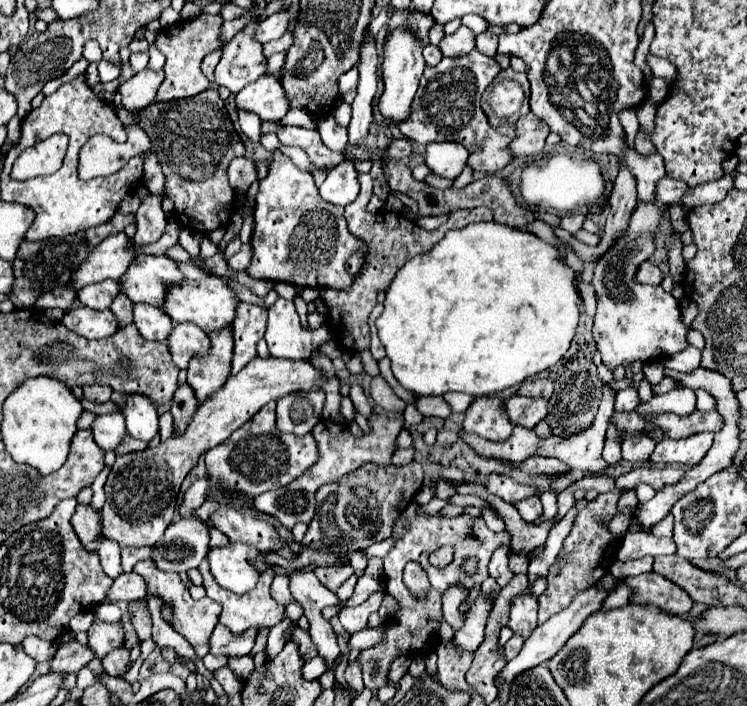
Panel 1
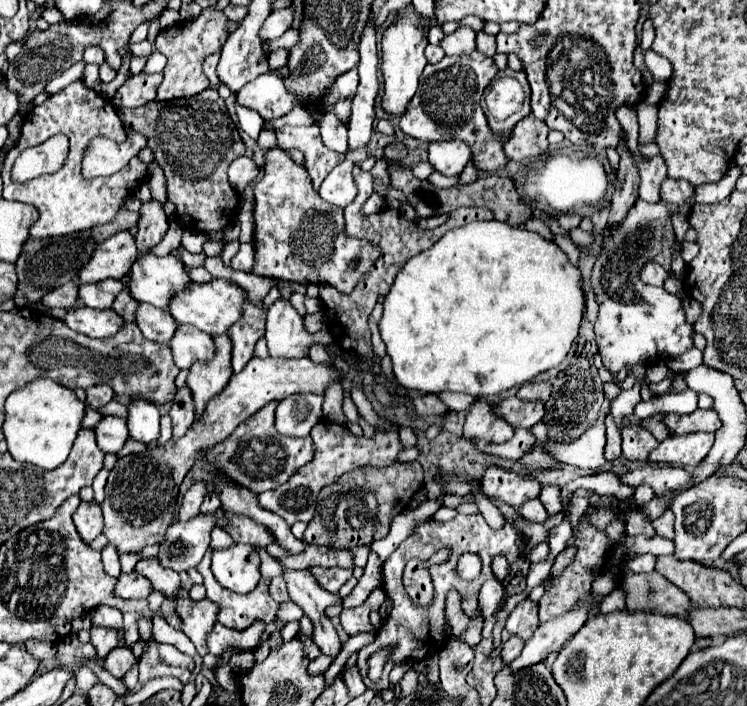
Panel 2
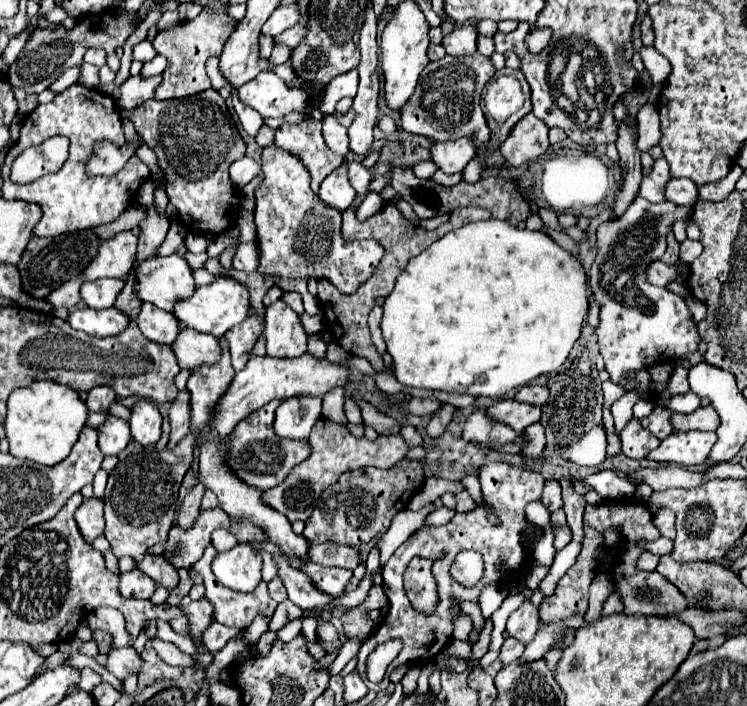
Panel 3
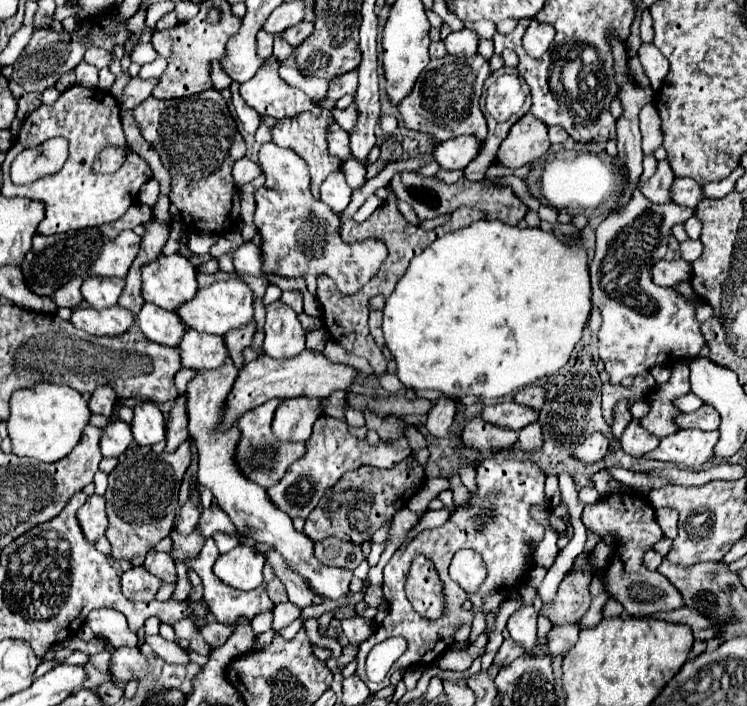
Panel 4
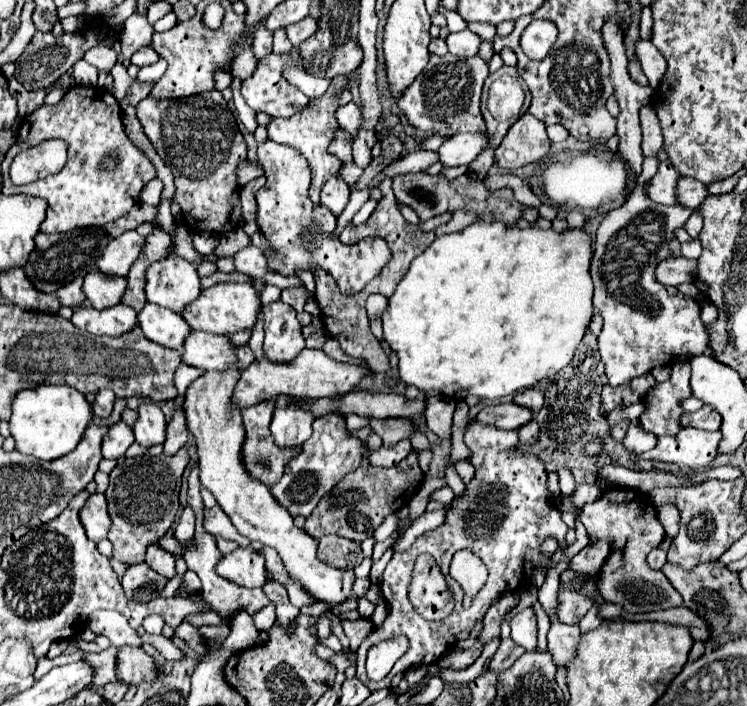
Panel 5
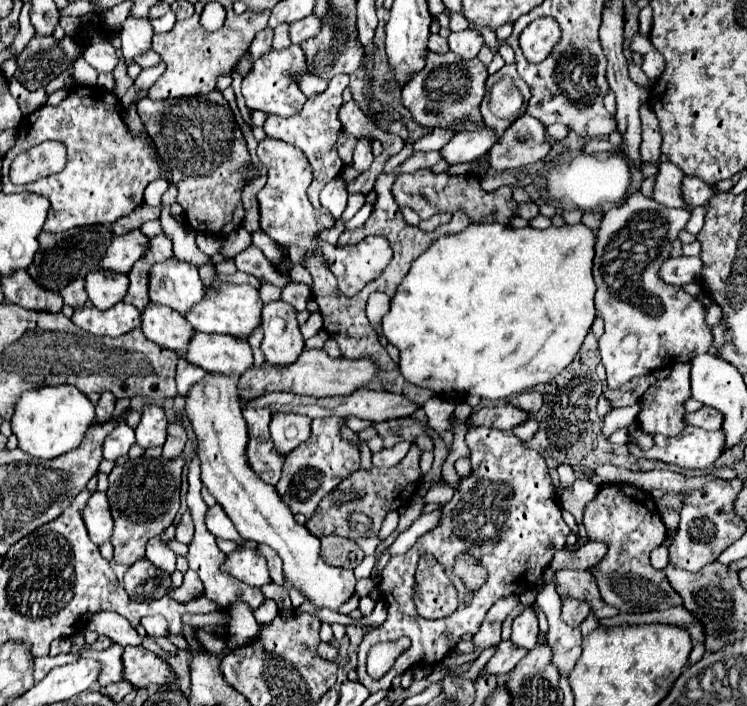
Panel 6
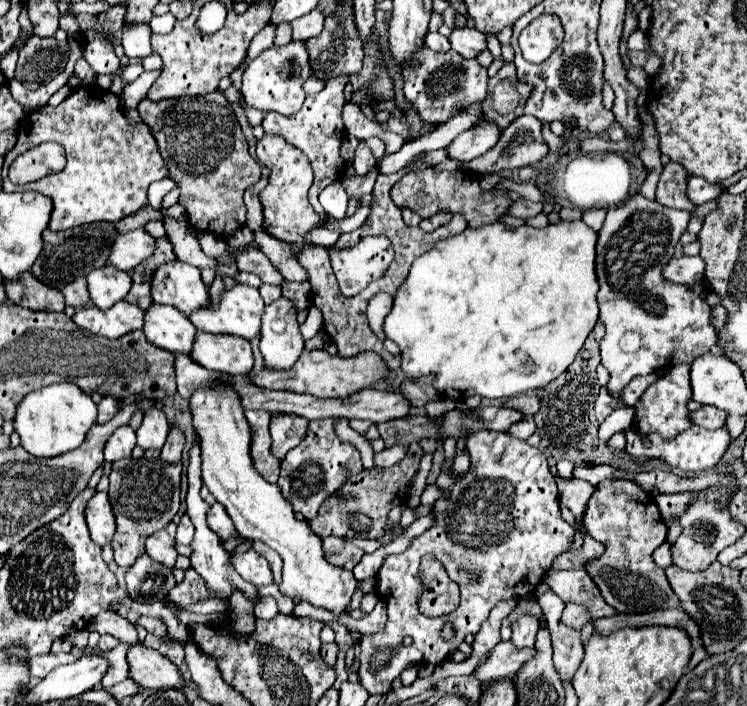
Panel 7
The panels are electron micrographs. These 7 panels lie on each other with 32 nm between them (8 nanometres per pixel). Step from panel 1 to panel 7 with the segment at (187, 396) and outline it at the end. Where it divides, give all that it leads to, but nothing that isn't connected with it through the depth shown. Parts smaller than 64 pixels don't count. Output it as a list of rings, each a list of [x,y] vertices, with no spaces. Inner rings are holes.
[[[172,424],[172,426],[170,426],[168,440],[166,440],[164,448],[162,448],[162,456],[160,456],[160,458],[166,460],[166,462],[176,462],[176,460],[180,460],[180,454],[182,454],[184,442],[186,442],[184,434],[180,432],[180,428],[178,428],[176,424]]]

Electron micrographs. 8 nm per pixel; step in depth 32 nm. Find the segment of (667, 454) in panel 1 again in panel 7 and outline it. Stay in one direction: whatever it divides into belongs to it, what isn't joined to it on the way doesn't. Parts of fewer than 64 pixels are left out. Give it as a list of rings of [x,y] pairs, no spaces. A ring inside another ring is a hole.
[[[690,426],[672,440],[664,440],[660,434],[650,434],[646,438],[652,442],[650,446],[644,446],[644,436],[636,434],[634,430],[626,430],[626,452],[630,456],[660,458],[660,460],[668,462],[670,466],[676,466],[676,468],[680,468],[684,472],[690,472],[690,474],[692,472],[702,472],[702,470],[712,470],[728,448],[728,432],[724,432],[724,428],[706,430],[706,428],[700,428],[700,426]]]

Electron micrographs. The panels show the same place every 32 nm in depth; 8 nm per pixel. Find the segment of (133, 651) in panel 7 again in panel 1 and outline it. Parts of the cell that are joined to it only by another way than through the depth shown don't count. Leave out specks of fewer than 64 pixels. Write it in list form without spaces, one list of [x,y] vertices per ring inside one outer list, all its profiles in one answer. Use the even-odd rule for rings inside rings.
[[[118,648],[118,650],[112,650],[108,652],[104,658],[102,658],[102,670],[108,674],[108,676],[120,676],[128,664],[128,650],[126,648]]]

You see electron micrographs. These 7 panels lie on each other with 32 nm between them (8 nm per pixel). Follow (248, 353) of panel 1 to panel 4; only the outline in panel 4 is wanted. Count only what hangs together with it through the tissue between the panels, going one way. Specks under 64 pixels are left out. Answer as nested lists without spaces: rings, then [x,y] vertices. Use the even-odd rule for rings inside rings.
[[[250,320],[248,324],[244,324],[244,326],[236,328],[234,332],[228,332],[228,334],[224,336],[224,340],[226,340],[226,344],[228,344],[228,350],[230,350],[230,356],[232,356],[232,362],[234,362],[234,366],[236,366],[238,370],[244,366],[242,350],[246,350],[246,348],[252,346],[252,338],[254,338],[256,330],[258,330],[256,320]]]

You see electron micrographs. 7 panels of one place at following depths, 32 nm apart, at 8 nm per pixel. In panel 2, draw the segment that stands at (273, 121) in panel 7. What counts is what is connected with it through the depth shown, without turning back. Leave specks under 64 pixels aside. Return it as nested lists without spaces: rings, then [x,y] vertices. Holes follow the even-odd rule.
[[[312,124],[308,128],[306,126],[300,126],[300,128],[282,126],[276,130],[276,138],[278,138],[278,146],[284,150],[298,148],[304,152],[306,170],[308,170],[316,190],[320,188],[320,184],[328,176],[328,172],[332,168],[336,168],[336,164],[340,164],[340,160],[344,160],[344,154],[332,152],[324,146],[318,124]]]

